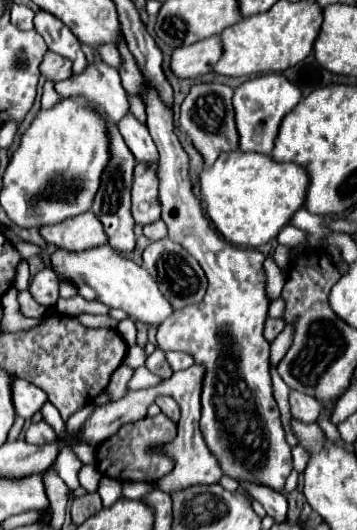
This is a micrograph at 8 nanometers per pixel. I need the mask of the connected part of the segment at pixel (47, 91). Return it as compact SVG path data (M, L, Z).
M46 81L44 83L44 93L42 93L42 107L48 109L52 105L56 105L60 99L60 95L54 91L54 83L52 81Z

